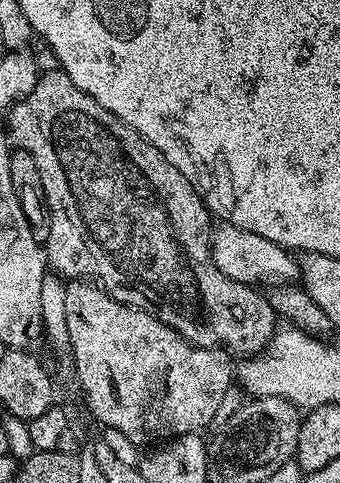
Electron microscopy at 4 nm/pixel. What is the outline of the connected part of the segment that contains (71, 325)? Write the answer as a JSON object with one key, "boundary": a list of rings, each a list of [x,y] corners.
{"boundary":[[[74,280],[66,283],[65,290],[67,329],[73,337],[76,372],[85,372],[85,380],[101,380],[101,384],[105,384],[105,380],[117,380],[117,384],[125,384],[125,388],[137,388],[137,408],[141,408],[141,388],[149,392],[153,384],[169,380],[169,388],[173,388],[173,396],[169,396],[169,412],[173,412],[173,408],[181,412],[177,428],[189,428],[195,433],[205,429],[207,422],[214,417],[215,410],[222,404],[223,396],[235,384],[235,364],[233,368],[234,361],[230,353],[224,348],[193,347],[179,333],[158,322],[151,314],[112,300],[96,283]]]}

